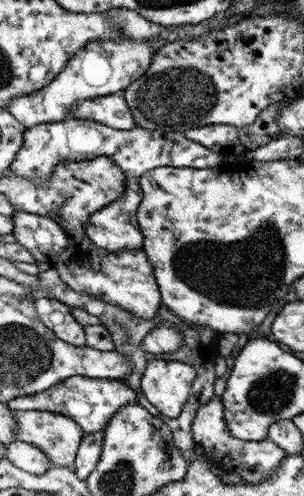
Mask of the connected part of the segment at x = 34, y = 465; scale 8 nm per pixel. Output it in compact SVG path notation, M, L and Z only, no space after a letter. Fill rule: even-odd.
M12 441L7 445L7 459L19 469L36 475L51 470L52 462L47 454L36 445L24 441Z

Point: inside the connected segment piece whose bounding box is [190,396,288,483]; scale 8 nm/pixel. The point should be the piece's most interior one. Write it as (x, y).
(253, 461)

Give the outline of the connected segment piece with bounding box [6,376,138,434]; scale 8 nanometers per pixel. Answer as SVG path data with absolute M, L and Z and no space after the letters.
M84 376L72 377L44 392L18 396L6 403L12 411L46 411L68 416L80 425L85 434L103 433L112 416L122 406L128 404L138 404L138 394L130 386L113 379L94 379Z

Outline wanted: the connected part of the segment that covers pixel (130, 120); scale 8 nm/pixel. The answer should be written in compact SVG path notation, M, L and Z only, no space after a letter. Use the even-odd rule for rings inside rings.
M118 93L79 102L71 109L70 118L94 120L119 130L137 128L137 121L127 105L127 100Z

